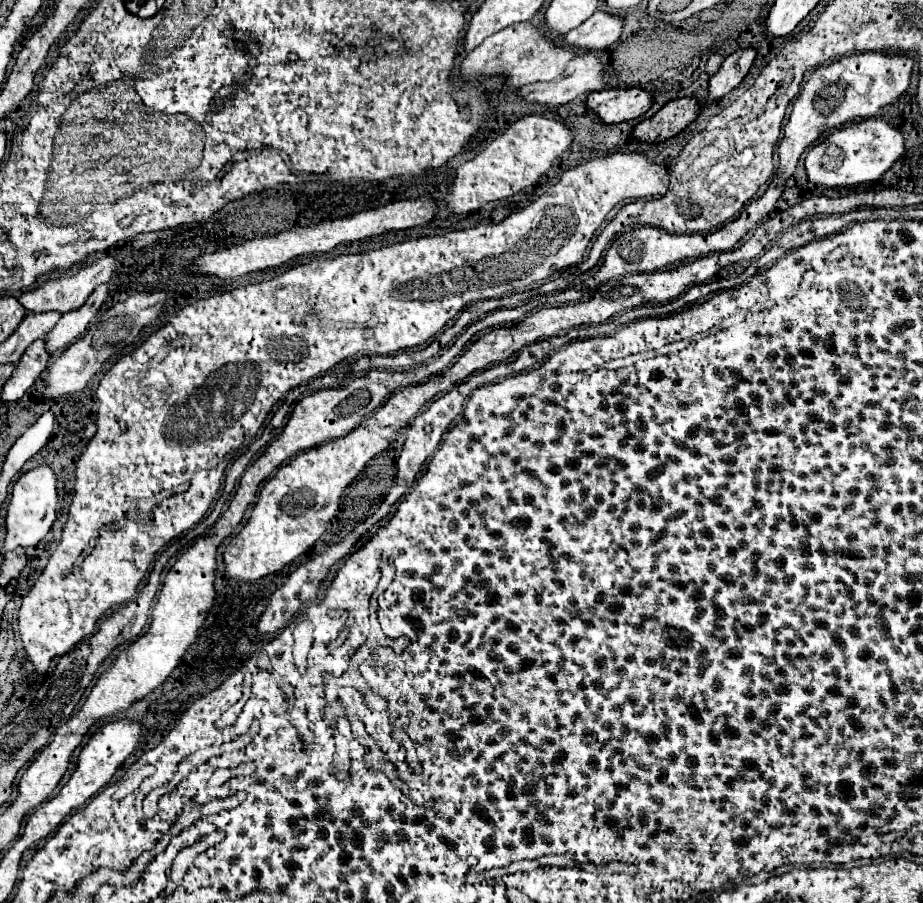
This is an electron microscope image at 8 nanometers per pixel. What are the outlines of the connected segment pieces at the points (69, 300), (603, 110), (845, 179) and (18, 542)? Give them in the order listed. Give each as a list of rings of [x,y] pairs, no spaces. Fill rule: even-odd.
[[[104,256],[100,258],[98,262],[90,264],[90,266],[84,266],[82,270],[78,270],[74,276],[60,276],[60,278],[54,278],[54,280],[48,280],[42,288],[36,288],[36,290],[30,290],[30,292],[24,292],[18,302],[26,308],[26,312],[60,312],[60,314],[66,314],[66,312],[72,312],[74,308],[80,308],[86,298],[104,282],[110,280],[110,274],[114,272],[116,264],[114,264],[114,258],[112,256]]]
[[[614,88],[592,92],[586,106],[606,124],[618,124],[648,112],[654,98],[644,88]]]
[[[868,118],[850,126],[840,126],[806,156],[808,178],[829,188],[853,187],[878,180],[904,152],[904,136],[882,118]]]
[[[38,466],[22,474],[12,488],[12,498],[8,504],[4,550],[14,550],[18,546],[22,548],[36,546],[50,532],[50,526],[56,520],[56,506],[58,506],[56,476],[48,466]]]

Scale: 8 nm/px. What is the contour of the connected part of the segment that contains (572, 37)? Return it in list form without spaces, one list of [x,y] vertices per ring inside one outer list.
[[[598,10],[584,24],[568,32],[568,36],[564,36],[564,44],[586,52],[604,50],[620,38],[622,28],[624,28],[622,16],[614,16],[606,10]]]

